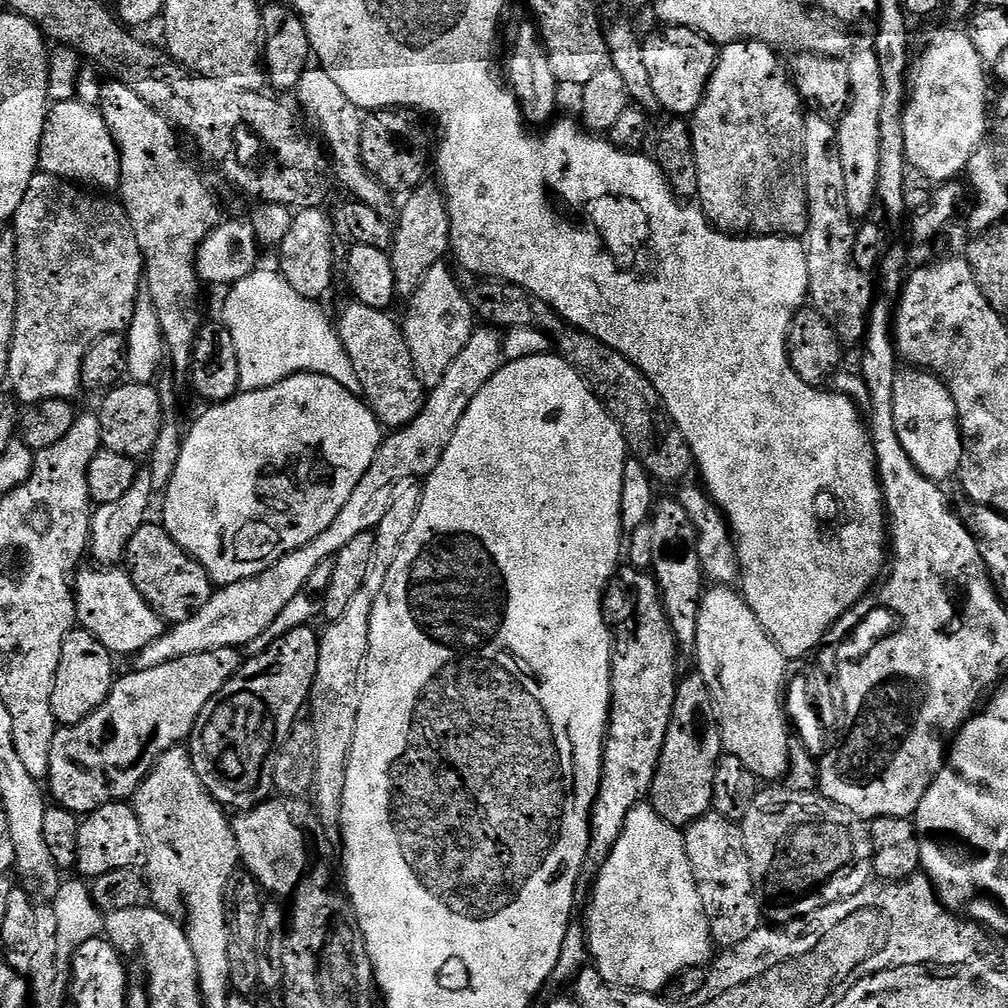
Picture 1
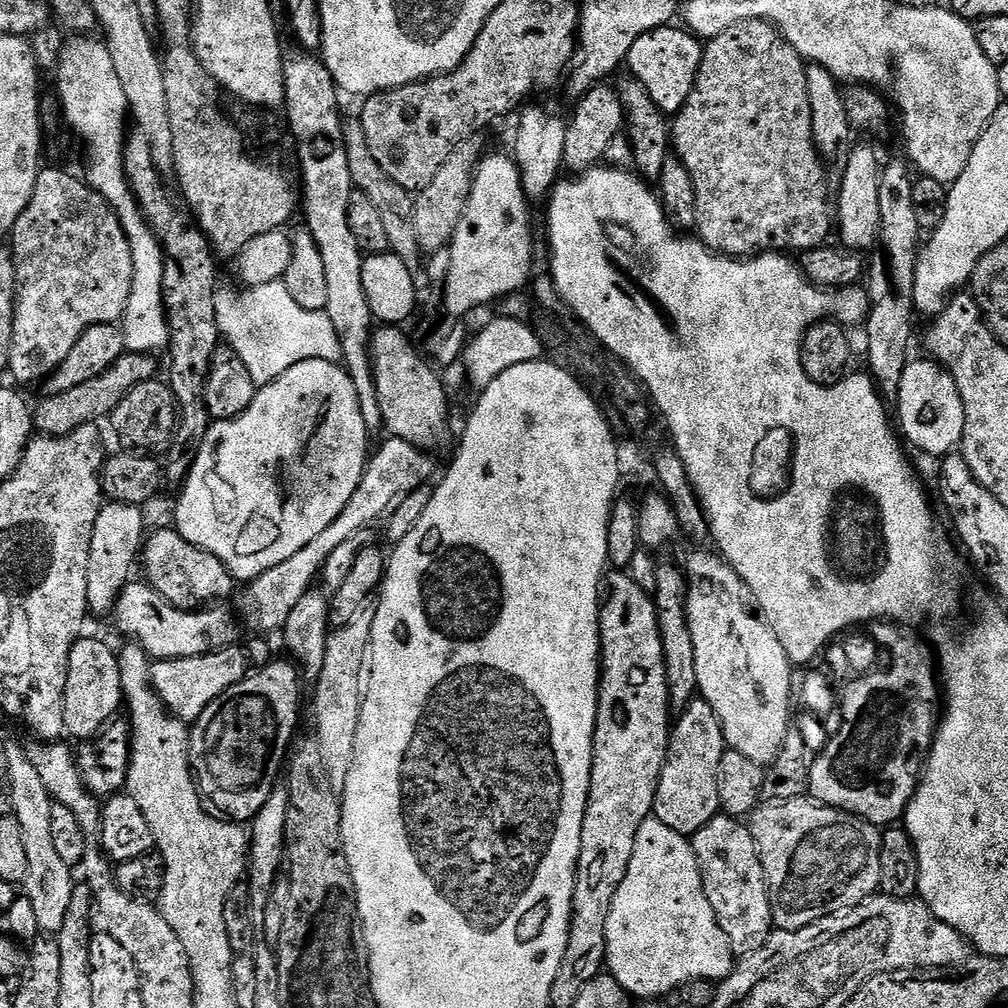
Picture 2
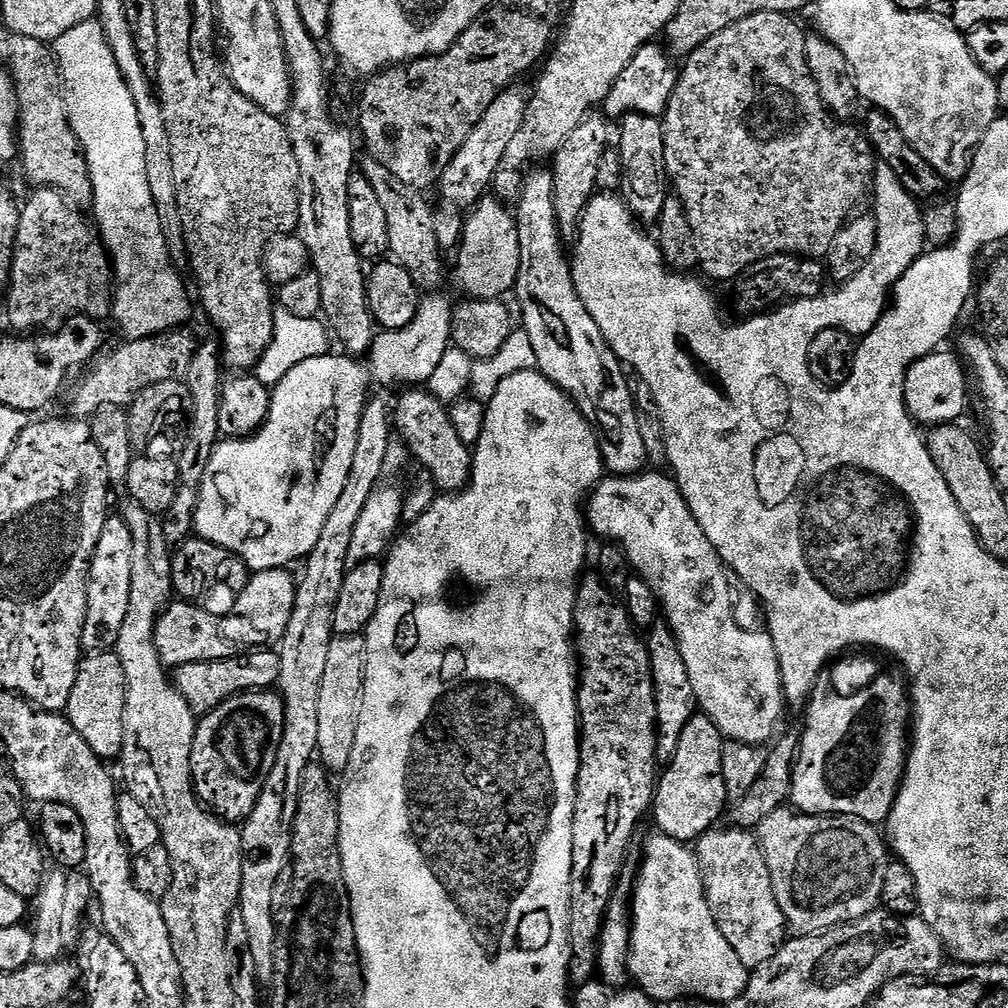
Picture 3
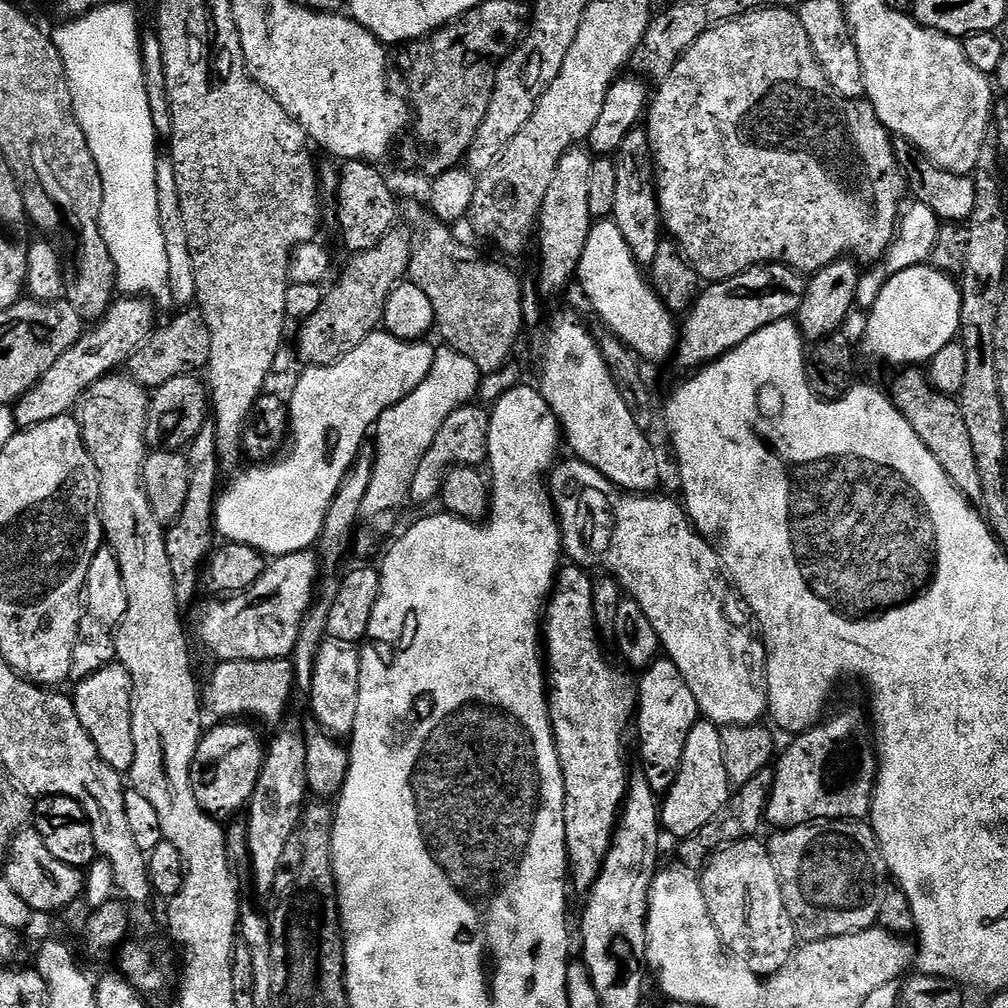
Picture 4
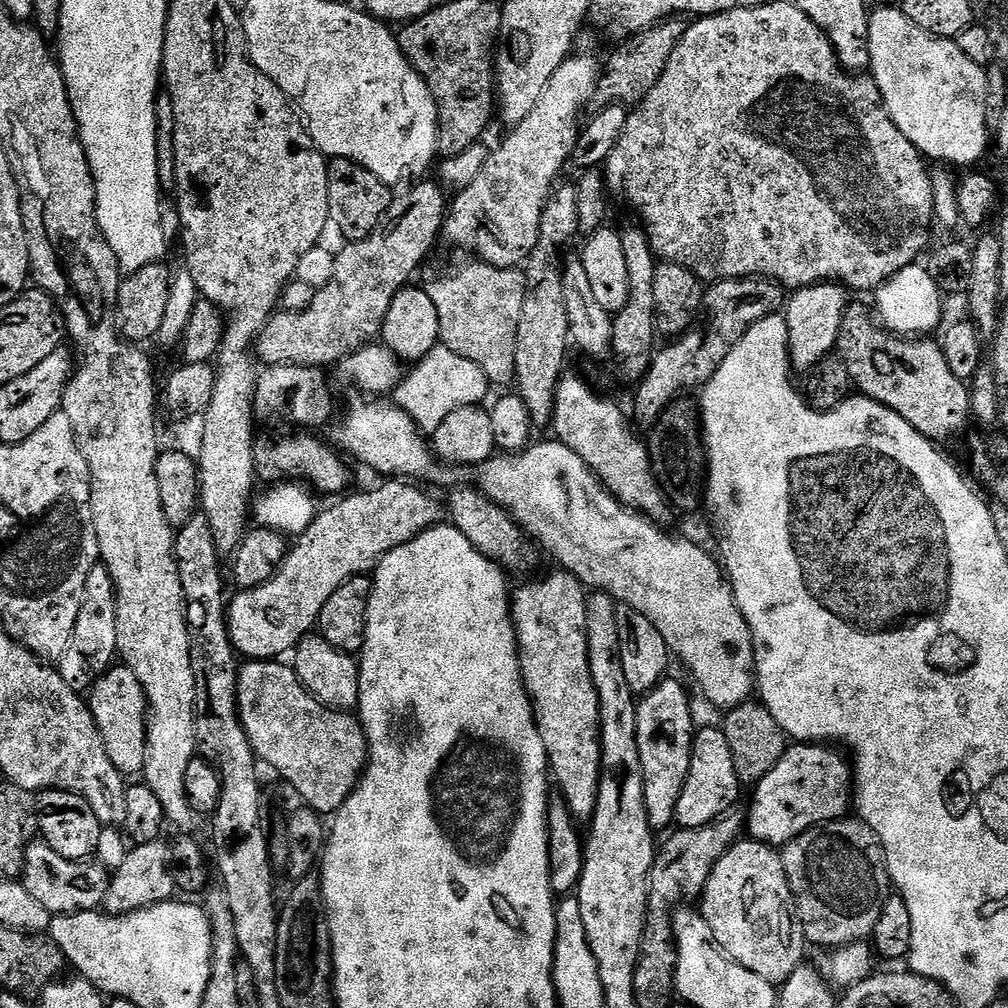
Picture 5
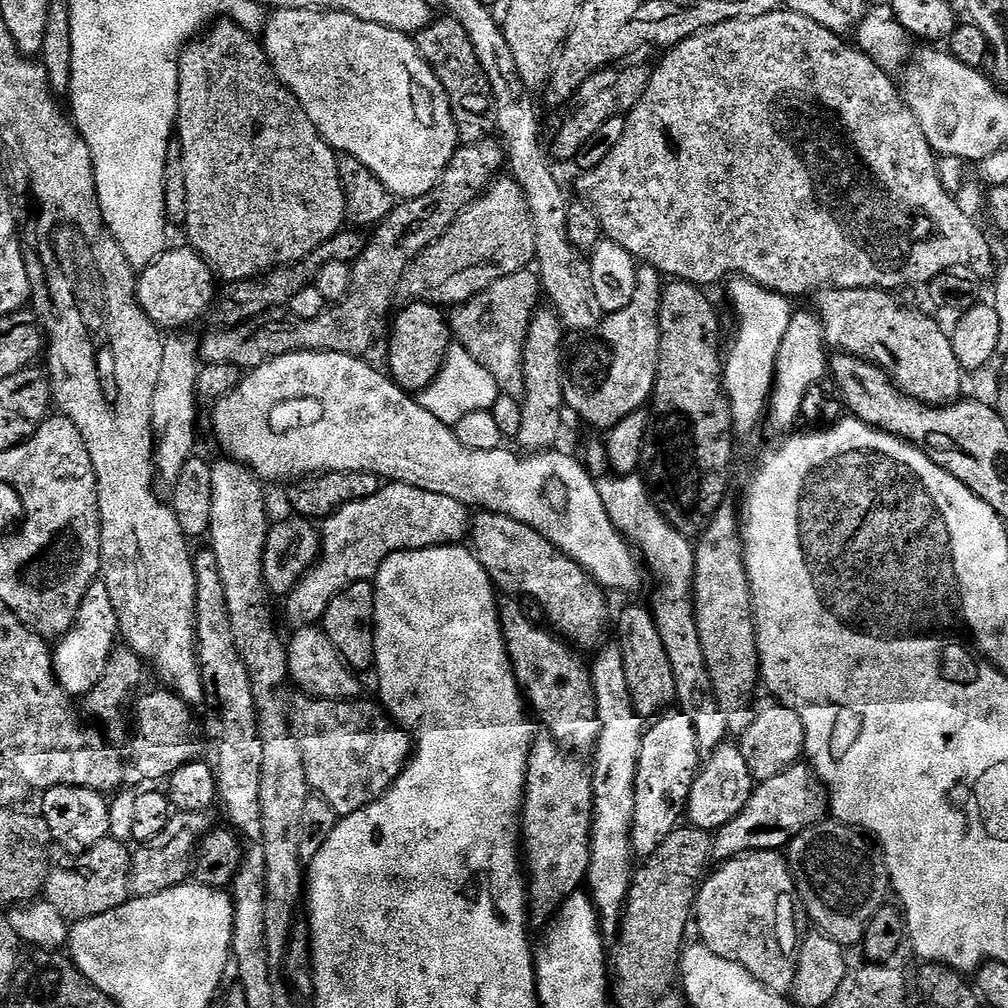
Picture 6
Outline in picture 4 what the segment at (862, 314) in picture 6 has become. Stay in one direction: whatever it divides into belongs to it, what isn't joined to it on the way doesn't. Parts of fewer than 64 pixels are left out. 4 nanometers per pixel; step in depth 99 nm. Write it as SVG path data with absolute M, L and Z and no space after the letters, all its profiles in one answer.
M908 366L890 388L893 404L904 415L906 422L914 426L914 434L922 438L926 450L938 458L938 466L946 470L950 482L968 500L980 502L982 498L982 477L978 474L978 466L974 459L974 445L970 442L970 434L966 430L966 421L962 418L959 403L953 397L932 385L931 379L919 367Z

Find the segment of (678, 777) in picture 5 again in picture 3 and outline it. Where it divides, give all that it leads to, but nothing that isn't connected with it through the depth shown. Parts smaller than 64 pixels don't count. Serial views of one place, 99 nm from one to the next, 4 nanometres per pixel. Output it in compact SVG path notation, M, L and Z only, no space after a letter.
M657 622L647 629L646 643L652 659L656 691L656 758L657 761L667 762L674 758L674 750L678 750L678 738L682 738L686 722L697 715L698 705L694 686L690 684L690 670L686 670L686 658L682 658L678 638L667 623Z

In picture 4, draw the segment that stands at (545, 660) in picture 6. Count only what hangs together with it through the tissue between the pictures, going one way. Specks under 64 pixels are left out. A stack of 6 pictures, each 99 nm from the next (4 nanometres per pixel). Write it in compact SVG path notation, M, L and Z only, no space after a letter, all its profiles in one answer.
M565 563L560 571L556 573L556 582L552 585L552 595L546 601L546 611L542 616L542 640L546 645L546 679L548 681L548 713L552 719L552 729L556 738L556 749L562 762L562 778L564 779L564 821L566 822L566 846L568 847L568 863L570 865L570 880L580 894L587 894L592 888L593 882L598 878L598 874L604 865L606 854L612 845L612 836L616 833L616 821L620 819L620 809L624 807L624 795L628 793L628 748L624 745L624 735L629 735L630 725L633 723L638 703L638 684L635 679L631 680L627 676L627 671L619 672L614 665L608 661L608 656L604 653L604 648L600 645L601 633L596 627L596 615L592 607L594 598L592 597L593 577L589 569L581 568L578 564Z

